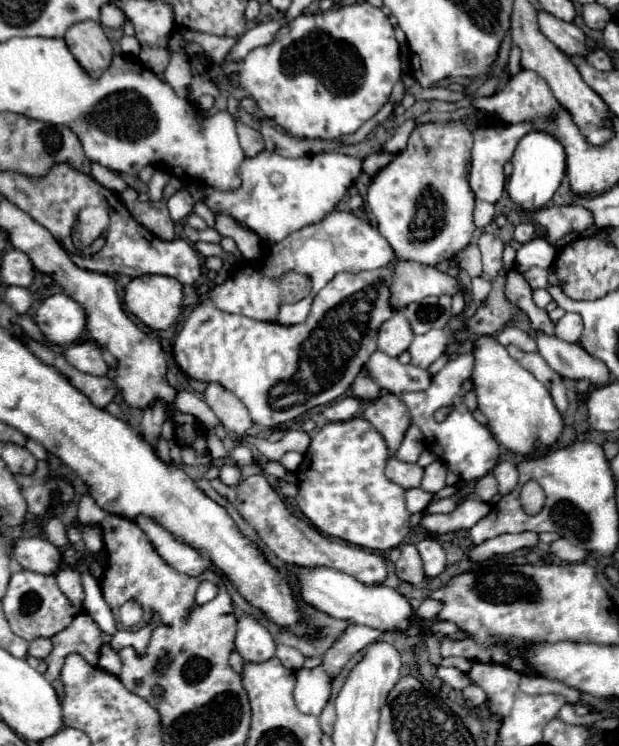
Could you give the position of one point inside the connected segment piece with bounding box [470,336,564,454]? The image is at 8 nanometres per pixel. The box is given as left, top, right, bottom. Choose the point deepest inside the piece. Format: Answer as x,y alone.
520,411

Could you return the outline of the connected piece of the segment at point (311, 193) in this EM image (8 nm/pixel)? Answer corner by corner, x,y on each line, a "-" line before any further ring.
264,150
256,158
246,158
242,162
240,168
242,186
236,192
218,192
214,188
204,186
204,196
206,196
204,202
212,212
228,212
232,218
240,220
240,224
256,232
266,244
276,244
286,236
290,236
292,232
308,224
320,222
328,212
336,208
336,204
344,198
344,194
360,174
362,174
362,160
356,156
348,156
340,152
320,152
302,158
284,158

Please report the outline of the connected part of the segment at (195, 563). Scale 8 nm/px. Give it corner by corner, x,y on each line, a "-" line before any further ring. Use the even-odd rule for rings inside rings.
136,516
134,522
144,528
144,534
148,536
148,540
152,540
160,556
178,572
188,576
200,576
208,568
208,562
200,556
200,552
196,552
196,548
180,544
180,540
176,540
176,536
172,536
172,532
168,532
166,528
160,528
156,520
148,520
148,516

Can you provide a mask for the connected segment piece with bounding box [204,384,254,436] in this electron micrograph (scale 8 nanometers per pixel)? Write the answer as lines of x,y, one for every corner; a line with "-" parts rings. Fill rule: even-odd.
208,384
204,392
204,400
214,410
214,414
220,418
220,422
226,426
226,430
242,436
248,428
252,428
252,418
246,410
246,406
226,388
220,384

